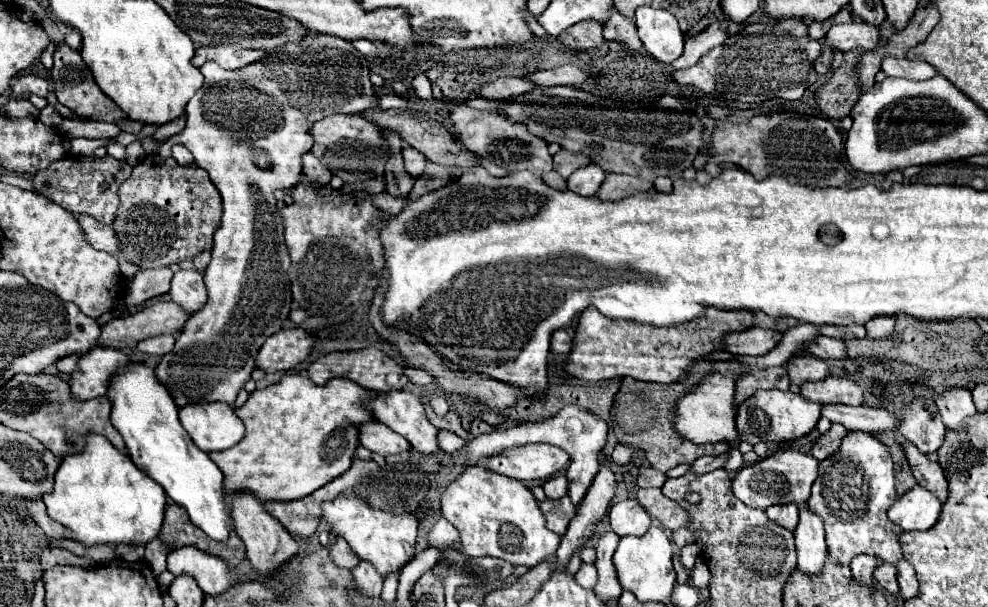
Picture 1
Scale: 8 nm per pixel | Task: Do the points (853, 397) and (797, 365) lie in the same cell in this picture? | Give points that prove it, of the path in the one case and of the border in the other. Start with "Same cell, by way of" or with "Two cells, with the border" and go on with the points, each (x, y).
Two cells, with the border (799, 387), (802, 384), (804, 384), (804, 382), (823, 380), (829, 373)

